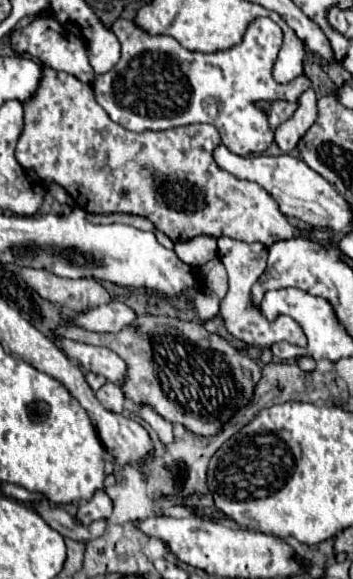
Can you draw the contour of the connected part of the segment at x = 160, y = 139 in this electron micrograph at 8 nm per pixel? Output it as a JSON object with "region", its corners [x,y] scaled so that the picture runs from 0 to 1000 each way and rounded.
{"region":[[[119,116],[119,136],[102,161],[68,174],[68,226],[45,250],[45,275],[68,292],[96,292],[125,316],[164,316],[198,340],[255,368],[368,368],[425,378],[448,399],[482,409],[493,420],[550,413],[561,406],[652,409],[697,420],[748,420],[765,427],[793,413],[827,413],[827,406],[861,406],[861,413],[895,413],[918,427],[941,427],[941,399],[907,392],[850,396],[827,389],[810,371],[782,358],[782,347],[731,320],[612,288],[601,261],[623,247],[623,230],[601,216],[521,216],[465,226],[380,230],[329,216],[295,185],[272,178],[255,143],[215,136],[198,126]]]}

